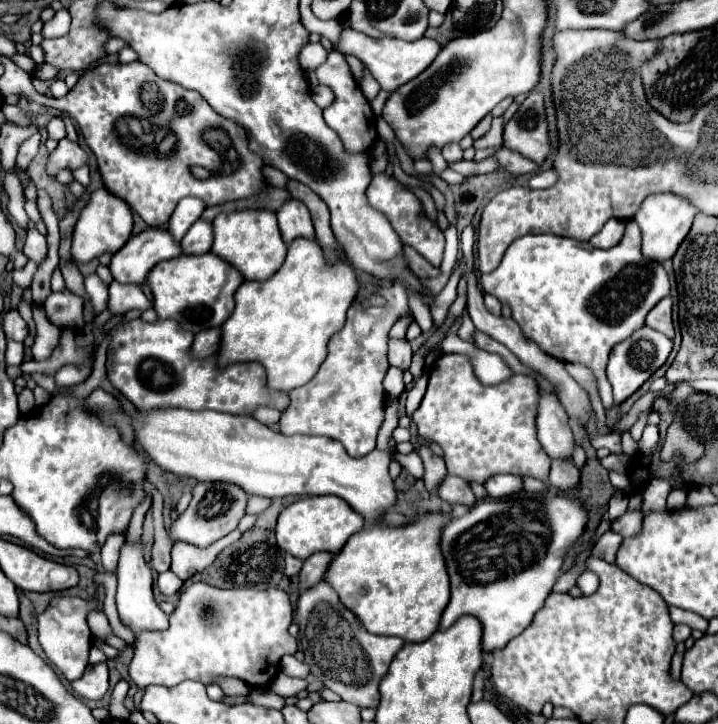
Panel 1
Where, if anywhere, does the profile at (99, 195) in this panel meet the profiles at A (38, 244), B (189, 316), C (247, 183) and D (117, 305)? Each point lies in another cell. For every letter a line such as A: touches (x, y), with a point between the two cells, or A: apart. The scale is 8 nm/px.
A: apart
B: apart
C: touches (121, 198)
D: apart

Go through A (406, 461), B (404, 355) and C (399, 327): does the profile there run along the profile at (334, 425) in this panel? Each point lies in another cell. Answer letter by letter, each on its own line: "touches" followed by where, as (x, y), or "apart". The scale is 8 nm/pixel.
A: apart
B: touches (386, 353)
C: touches (395, 322)

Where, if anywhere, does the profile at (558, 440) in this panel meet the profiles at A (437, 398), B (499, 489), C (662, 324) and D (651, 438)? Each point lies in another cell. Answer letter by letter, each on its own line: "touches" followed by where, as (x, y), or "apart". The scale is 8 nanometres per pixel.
A: touches (536, 429)
B: apart
C: apart
D: apart

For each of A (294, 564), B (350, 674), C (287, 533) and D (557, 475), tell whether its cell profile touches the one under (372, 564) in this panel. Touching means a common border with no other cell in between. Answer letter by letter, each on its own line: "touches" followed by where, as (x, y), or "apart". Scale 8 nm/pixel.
A: apart
B: touches (356, 616)
C: touches (347, 541)
D: apart

